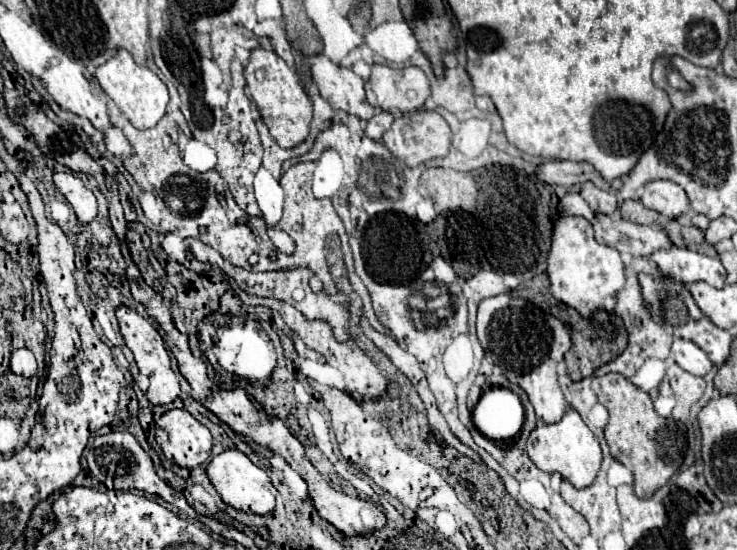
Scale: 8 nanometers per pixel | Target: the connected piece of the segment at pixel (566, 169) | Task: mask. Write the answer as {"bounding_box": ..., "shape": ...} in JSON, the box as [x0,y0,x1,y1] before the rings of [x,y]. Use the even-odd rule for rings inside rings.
{"bounding_box":[535,160,611,190],"shape":[[[551,160],[551,162],[543,162],[537,166],[535,170],[537,180],[549,184],[549,186],[573,186],[573,184],[583,184],[583,182],[593,182],[595,186],[599,186],[601,190],[611,190],[611,186],[597,174],[597,170],[587,164],[587,162],[559,162],[559,160]]]}

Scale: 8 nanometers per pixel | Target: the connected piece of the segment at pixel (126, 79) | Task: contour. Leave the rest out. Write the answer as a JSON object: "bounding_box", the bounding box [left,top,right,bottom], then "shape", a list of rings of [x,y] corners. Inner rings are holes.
{"bounding_box":[95,50,167,128],"shape":[[[119,50],[117,56],[113,56],[109,62],[97,68],[95,72],[97,82],[105,90],[105,94],[117,104],[117,108],[129,118],[129,122],[139,128],[153,128],[163,116],[165,116],[165,106],[167,106],[167,86],[161,82],[161,78],[151,72],[149,68],[141,68],[133,62],[133,56],[127,50]]]}

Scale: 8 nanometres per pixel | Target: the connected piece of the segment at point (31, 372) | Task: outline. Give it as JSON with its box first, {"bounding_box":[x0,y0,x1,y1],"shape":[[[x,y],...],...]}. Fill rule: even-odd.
{"bounding_box":[11,348,37,376],"shape":[[[21,348],[15,350],[11,356],[11,372],[21,374],[21,376],[35,376],[37,374],[37,360],[31,350]]]}

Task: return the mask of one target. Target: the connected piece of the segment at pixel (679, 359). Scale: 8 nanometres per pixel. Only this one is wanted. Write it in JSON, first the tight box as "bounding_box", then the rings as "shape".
{"bounding_box":[671,338,713,376],"shape":[[[675,338],[671,348],[671,358],[693,376],[705,376],[713,368],[707,354],[697,344],[683,338]]]}

